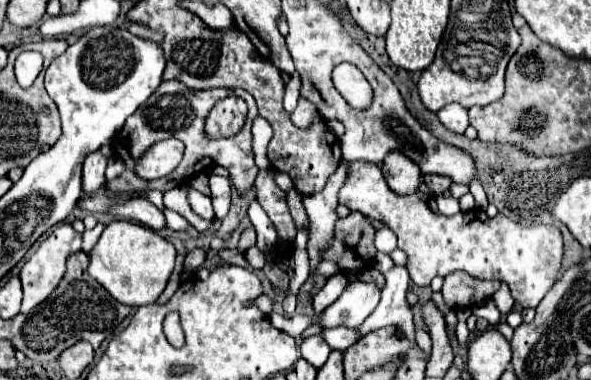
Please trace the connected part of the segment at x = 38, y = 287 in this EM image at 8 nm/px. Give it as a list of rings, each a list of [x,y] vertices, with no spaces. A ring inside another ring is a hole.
[[[60,223],[56,225],[38,245],[38,249],[32,253],[32,257],[24,263],[22,271],[20,271],[20,281],[22,281],[22,291],[24,291],[24,301],[22,301],[22,313],[30,313],[40,301],[44,301],[48,297],[48,293],[52,293],[52,289],[56,289],[56,285],[60,283],[60,277],[64,277],[64,269],[66,269],[66,259],[68,255],[76,253],[82,249],[82,235],[76,233],[72,229],[72,225],[68,223]]]

